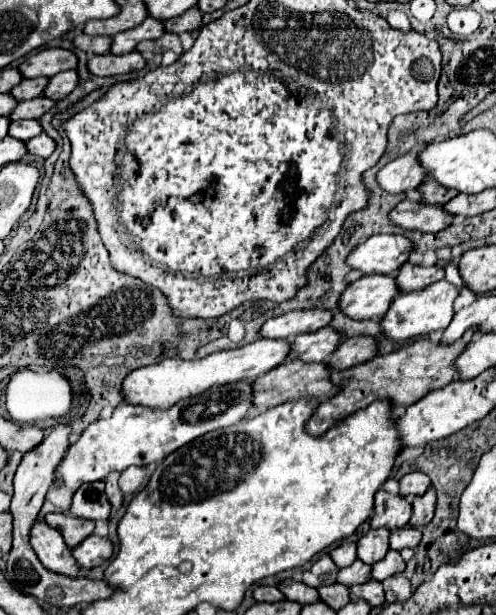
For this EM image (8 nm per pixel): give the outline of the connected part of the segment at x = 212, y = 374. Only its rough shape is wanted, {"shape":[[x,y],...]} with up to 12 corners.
{"shape":[[263,338],[201,360],[125,376],[129,404],[171,408],[211,386],[283,364],[289,340]]}

